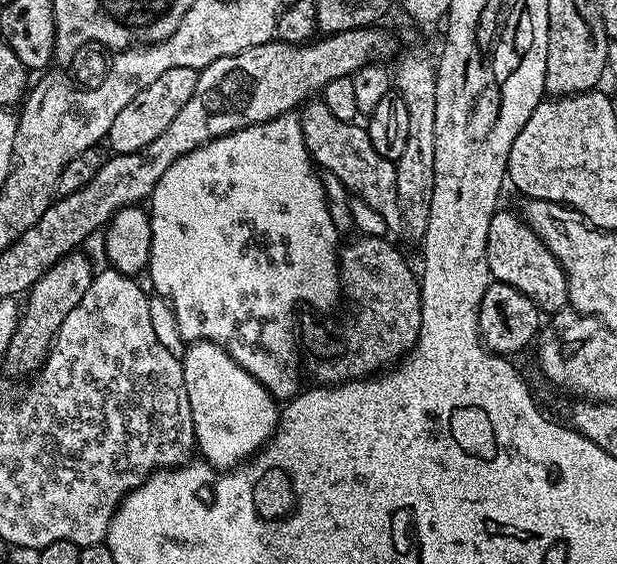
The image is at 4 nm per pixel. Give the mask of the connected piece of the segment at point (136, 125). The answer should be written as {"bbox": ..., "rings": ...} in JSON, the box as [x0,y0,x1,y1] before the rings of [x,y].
{"bbox":[108,68,198,154],"rings":[[[197,68],[167,70],[160,78],[156,78],[156,82],[152,82],[152,86],[140,90],[140,94],[136,94],[136,98],[132,98],[132,102],[128,102],[128,106],[124,106],[120,114],[116,114],[116,122],[112,122],[112,130],[108,137],[108,145],[110,144],[111,148],[109,151],[114,154],[141,152],[148,146],[148,142],[160,138],[160,134],[168,130],[172,118],[180,114],[184,102],[192,98],[192,90],[196,90],[198,73]]]}

